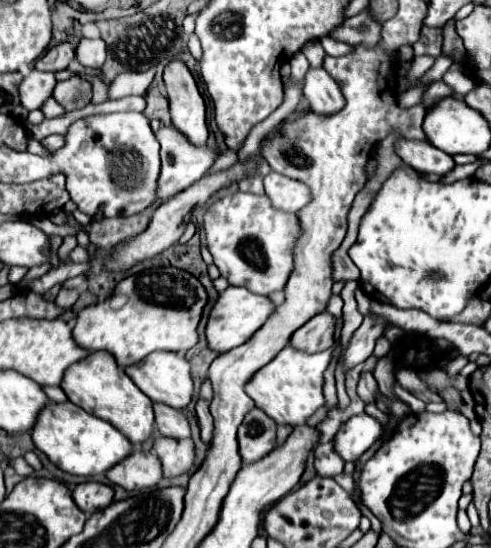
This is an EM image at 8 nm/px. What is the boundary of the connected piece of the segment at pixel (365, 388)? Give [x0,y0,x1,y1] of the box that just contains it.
[358,371,378,403]

